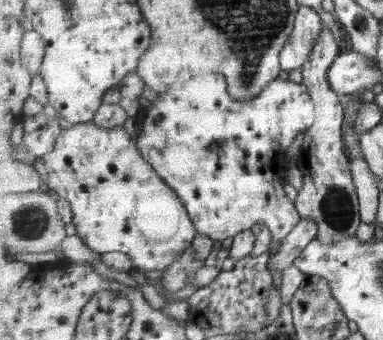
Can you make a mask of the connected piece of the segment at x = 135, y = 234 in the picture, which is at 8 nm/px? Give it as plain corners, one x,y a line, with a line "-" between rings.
92,121
74,124
72,127
63,130
63,133
57,138
56,146
52,152
31,160
40,173
45,189
53,193
56,197
62,197
68,201
73,213
72,223
76,226
77,234
82,237
84,243
94,251
94,253
103,256
108,252
124,252
128,254
128,257
132,260
134,268
142,269
143,271
165,271
186,252
186,248
190,248
192,242
194,242
194,238
196,238
196,226
190,219
189,213
182,203
181,198
178,197
177,193
158,175
158,172
156,172
156,169
149,161
141,155
137,147
137,140
134,140
123,127
102,128
101,126
96,126

